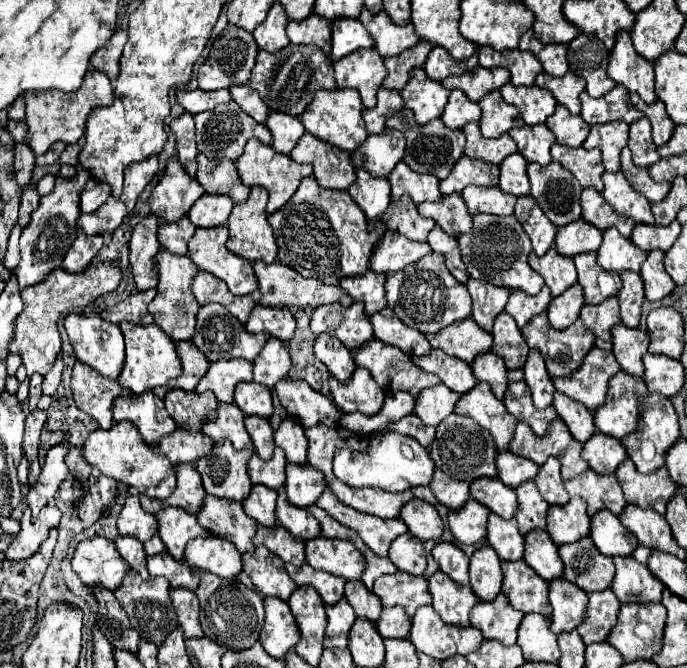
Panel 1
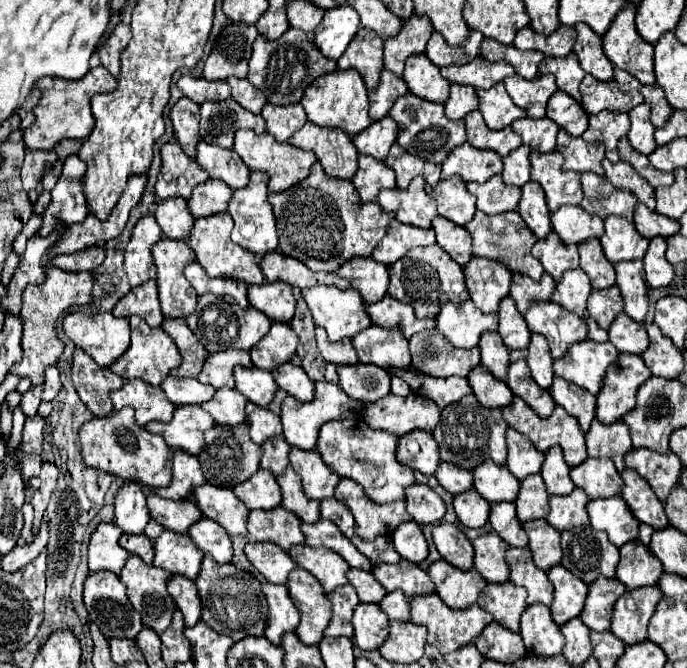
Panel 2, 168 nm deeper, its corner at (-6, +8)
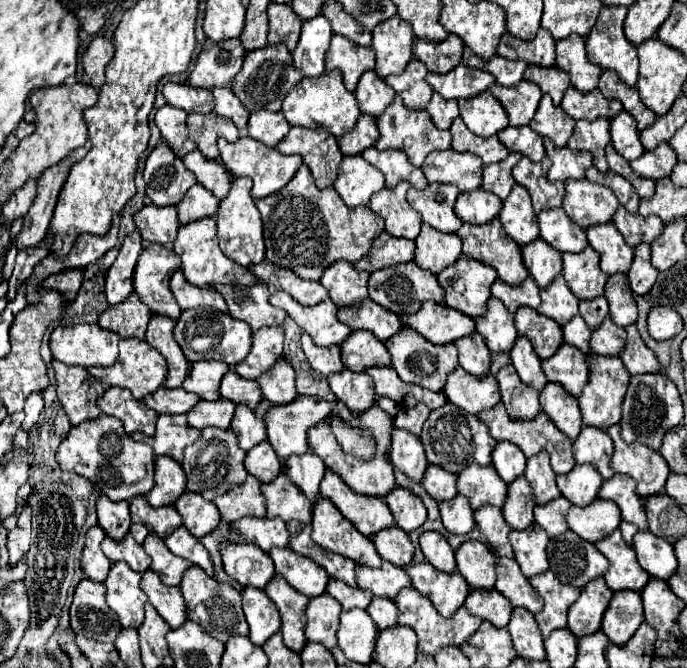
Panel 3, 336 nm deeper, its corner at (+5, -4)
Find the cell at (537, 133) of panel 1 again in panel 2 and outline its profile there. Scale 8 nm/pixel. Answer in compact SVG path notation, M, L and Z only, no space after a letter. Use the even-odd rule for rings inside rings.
M525 116L525 118L515 120L511 124L511 128L515 134L519 134L523 138L523 144L531 146L533 150L539 150L539 152L555 150L559 126L553 120Z

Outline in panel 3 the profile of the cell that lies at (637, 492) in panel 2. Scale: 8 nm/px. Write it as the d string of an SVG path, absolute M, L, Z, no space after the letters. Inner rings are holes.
M614 474L610 480L604 480L598 498L616 502L622 512L622 520L636 524L638 530L648 530L644 502L642 496L636 492L636 484L632 484L630 476Z

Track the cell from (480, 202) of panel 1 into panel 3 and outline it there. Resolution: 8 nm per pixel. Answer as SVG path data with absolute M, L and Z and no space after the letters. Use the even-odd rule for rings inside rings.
M476 188L472 192L460 192L454 212L460 220L468 224L488 224L492 222L502 210L502 200L492 196L492 192L484 188Z

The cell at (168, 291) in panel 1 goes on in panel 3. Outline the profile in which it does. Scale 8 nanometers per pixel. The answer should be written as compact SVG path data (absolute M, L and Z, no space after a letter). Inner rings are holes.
M148 244L134 270L134 292L154 314L172 320L178 320L182 312L170 292L170 278L176 270L180 270L180 258L160 244Z

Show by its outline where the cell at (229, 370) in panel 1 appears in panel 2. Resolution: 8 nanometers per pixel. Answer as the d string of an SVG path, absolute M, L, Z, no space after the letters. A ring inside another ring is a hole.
M223 350L223 352L215 352L209 354L201 374L197 376L203 384L211 384L213 388L233 388L235 380L233 380L233 368L241 364L241 366L253 366L249 352L235 352L235 350Z

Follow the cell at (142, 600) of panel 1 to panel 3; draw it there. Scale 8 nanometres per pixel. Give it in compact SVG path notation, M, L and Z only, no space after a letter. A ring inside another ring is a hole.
M114 562L104 580L106 602L118 614L124 628L138 630L144 622L144 604L148 602L148 596L142 592L140 580L142 574L134 572L124 562Z

